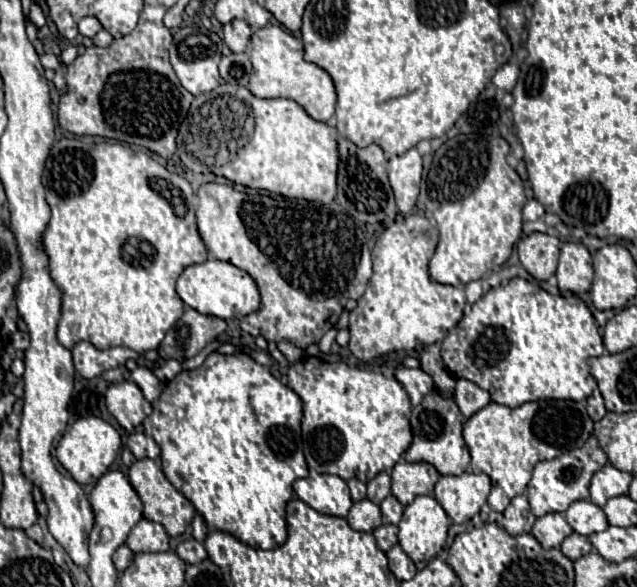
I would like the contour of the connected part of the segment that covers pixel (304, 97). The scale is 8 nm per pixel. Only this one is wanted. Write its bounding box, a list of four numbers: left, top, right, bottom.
[249,24,337,122]

